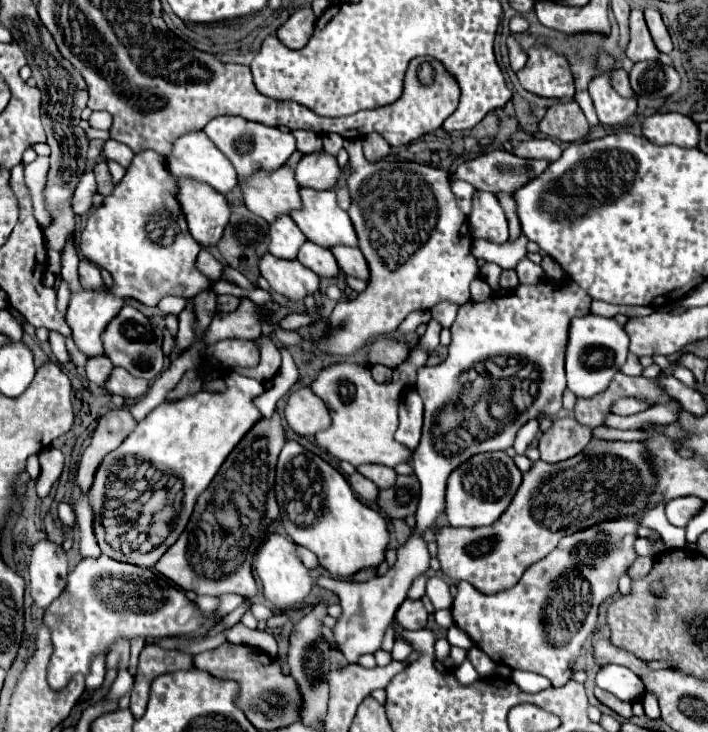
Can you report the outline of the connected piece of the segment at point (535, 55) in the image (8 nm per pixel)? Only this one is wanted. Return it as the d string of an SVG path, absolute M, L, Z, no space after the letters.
M531 47L527 51L529 59L525 67L517 73L519 83L541 97L567 97L575 95L573 91L573 73L565 55L555 53L549 47Z

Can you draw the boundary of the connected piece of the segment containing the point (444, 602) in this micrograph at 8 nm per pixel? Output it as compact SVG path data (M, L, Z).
M435 575L435 577L431 577L427 581L427 597L431 599L435 611L451 607L451 591L449 591L449 585L439 575Z

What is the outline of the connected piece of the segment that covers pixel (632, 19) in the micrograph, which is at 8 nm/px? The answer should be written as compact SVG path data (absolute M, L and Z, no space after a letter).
M631 9L631 13L629 13L629 33L631 33L631 39L629 39L629 45L625 47L625 55L633 63L657 59L659 51L657 51L651 35L649 35L649 29L647 29L645 19L643 19L643 11Z

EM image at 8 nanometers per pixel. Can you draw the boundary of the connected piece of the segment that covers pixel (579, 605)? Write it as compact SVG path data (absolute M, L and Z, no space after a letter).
M639 515L619 521L605 521L585 531L563 537L557 549L545 559L531 565L521 581L511 589L485 595L467 581L457 583L457 595L451 607L457 627L461 627L473 639L473 643L495 663L503 663L511 669L539 673L543 677L549 677L553 687L563 687L573 675L573 665L579 657L581 645L595 631L599 603L617 591L617 579L627 573L627 567L637 559L633 551L637 519Z

